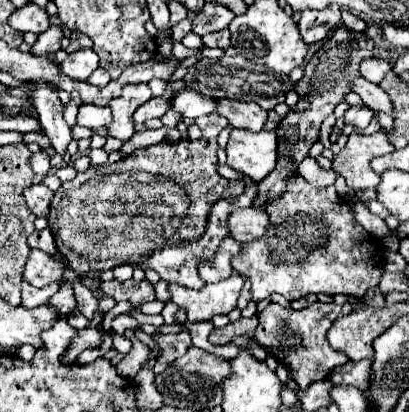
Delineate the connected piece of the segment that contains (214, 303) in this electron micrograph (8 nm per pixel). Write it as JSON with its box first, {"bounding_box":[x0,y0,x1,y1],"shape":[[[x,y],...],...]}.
{"bounding_box":[167,275,243,321],"shape":[[[231,275],[225,281],[215,285],[205,285],[203,289],[195,291],[177,283],[171,283],[167,289],[171,293],[171,301],[179,305],[187,313],[187,321],[209,321],[213,315],[227,315],[235,309],[239,291],[243,287],[243,277]]]}

